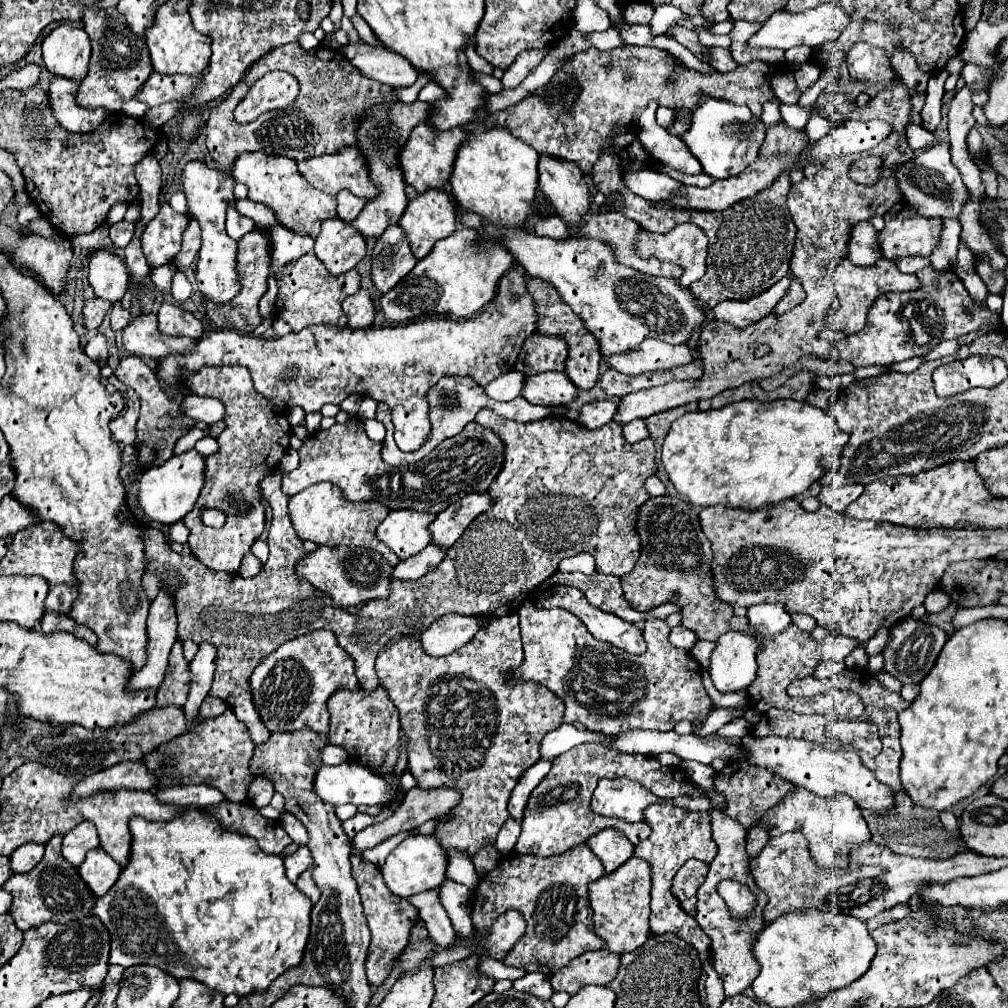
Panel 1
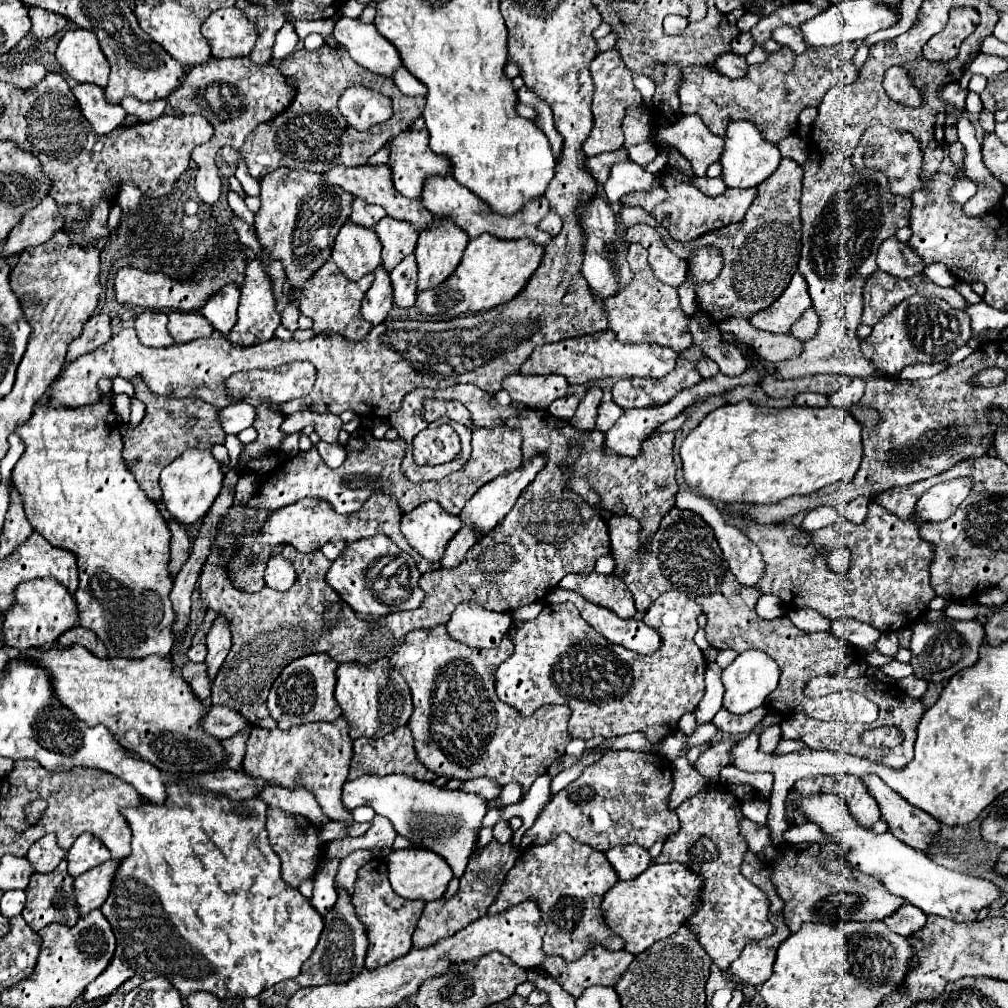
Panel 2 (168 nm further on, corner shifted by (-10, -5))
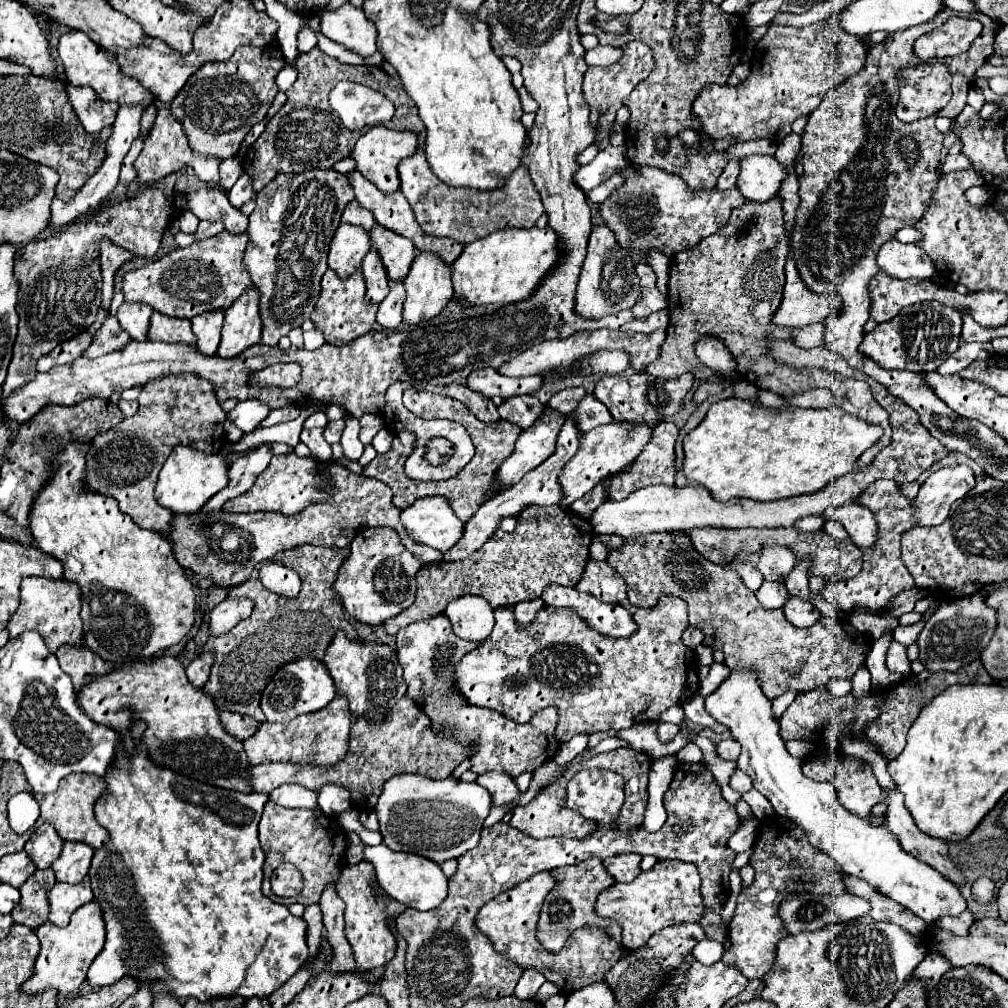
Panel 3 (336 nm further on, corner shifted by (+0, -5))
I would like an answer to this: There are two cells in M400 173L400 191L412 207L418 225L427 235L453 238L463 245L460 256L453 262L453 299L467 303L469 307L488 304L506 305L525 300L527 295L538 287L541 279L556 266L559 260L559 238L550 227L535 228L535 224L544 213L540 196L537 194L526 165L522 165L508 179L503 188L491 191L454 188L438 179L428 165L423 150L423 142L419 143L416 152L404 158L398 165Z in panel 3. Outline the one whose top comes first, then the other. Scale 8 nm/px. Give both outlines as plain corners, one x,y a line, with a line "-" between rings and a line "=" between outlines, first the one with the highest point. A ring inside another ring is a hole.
421,141
416,152
400,162
398,173
401,183
399,193
404,193
422,230
427,235
453,238
462,245
478,241
498,230
533,228
538,218
545,214
526,165
516,170
507,185
500,189
479,191
454,188
436,177
425,158
=
550,227
543,229
530,228
507,228
488,234
478,241
463,244
460,256
453,262
453,299
467,303
469,307
482,306
488,304
506,305
508,303
525,300
527,295
538,287
541,279
549,272
551,267
556,266
559,260
559,238

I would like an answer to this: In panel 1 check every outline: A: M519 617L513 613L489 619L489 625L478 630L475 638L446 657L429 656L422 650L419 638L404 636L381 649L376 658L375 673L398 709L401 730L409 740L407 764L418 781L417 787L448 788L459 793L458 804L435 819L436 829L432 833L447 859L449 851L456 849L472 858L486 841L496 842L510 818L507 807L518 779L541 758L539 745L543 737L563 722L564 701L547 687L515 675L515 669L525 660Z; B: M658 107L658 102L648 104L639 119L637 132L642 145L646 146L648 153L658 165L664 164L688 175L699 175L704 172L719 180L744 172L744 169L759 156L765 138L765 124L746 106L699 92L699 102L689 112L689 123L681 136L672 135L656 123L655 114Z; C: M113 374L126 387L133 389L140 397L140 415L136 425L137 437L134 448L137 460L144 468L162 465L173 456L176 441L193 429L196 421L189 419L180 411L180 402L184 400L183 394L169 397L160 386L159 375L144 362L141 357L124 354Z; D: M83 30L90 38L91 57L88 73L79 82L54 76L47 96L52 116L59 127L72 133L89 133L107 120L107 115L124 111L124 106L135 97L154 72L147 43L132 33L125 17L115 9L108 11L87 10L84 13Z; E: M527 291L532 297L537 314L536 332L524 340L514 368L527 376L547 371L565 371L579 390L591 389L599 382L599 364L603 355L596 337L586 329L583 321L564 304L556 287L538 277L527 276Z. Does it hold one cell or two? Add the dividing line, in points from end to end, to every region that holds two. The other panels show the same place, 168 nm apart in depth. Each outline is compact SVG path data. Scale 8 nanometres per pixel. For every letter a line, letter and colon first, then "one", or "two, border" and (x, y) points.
A: one
B: two, border (681, 136), (681, 140), (687, 150), (699, 162), (703, 171)
C: one
D: two, border (79, 82), (75, 90), (74, 101), (84, 108), (102, 108), (109, 113)
E: two, border (536, 332), (557, 336), (565, 343), (565, 370)

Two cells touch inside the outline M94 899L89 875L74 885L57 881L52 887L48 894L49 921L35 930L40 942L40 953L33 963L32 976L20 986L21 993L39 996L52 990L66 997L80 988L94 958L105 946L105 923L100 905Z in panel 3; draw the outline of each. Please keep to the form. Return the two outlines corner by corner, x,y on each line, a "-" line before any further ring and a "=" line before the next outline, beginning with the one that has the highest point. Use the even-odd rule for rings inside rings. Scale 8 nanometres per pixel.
89,875
74,885
57,881
48,894
50,903
49,921
56,926
67,926
73,912
94,899
=
95,900
88,902
73,912
67,926
60,927
47,921
35,931
40,942
40,953
33,963
32,976
20,986
21,993
39,996
40,993
52,990
66,997
76,992
86,980
94,958
105,946
105,923
100,905

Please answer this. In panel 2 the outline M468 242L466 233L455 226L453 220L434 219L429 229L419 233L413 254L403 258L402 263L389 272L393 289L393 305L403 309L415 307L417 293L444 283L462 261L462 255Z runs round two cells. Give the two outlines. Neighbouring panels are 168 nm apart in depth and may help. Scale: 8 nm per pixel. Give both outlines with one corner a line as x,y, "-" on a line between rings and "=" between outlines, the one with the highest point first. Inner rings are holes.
434,219
429,229
421,231
413,252
418,266
417,293
422,293
444,283
462,261
462,255
468,242
466,233
455,226
454,221
450,219
=
413,254
403,258
402,263
389,272
393,289
393,305
403,309
415,307
417,274
418,266

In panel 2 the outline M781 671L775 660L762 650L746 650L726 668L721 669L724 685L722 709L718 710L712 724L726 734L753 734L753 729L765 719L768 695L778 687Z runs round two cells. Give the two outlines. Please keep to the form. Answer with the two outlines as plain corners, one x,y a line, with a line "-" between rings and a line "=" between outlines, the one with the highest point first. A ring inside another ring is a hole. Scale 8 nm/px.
752,649
740,653
729,666
721,669
723,708
730,714
743,715
755,708
766,707
768,695
778,687
780,676
779,664
762,650
=
722,707
712,718
712,724
726,734
753,734
755,726
766,718
765,714
765,707
755,708
755,710
743,715
730,714

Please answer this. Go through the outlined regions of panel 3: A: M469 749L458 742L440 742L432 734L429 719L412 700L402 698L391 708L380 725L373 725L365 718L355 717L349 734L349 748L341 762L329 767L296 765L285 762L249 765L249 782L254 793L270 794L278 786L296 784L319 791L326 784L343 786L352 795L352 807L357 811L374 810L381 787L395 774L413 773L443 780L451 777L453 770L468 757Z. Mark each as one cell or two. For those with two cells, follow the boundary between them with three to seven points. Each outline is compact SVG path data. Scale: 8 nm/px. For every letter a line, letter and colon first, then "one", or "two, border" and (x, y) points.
A: one

